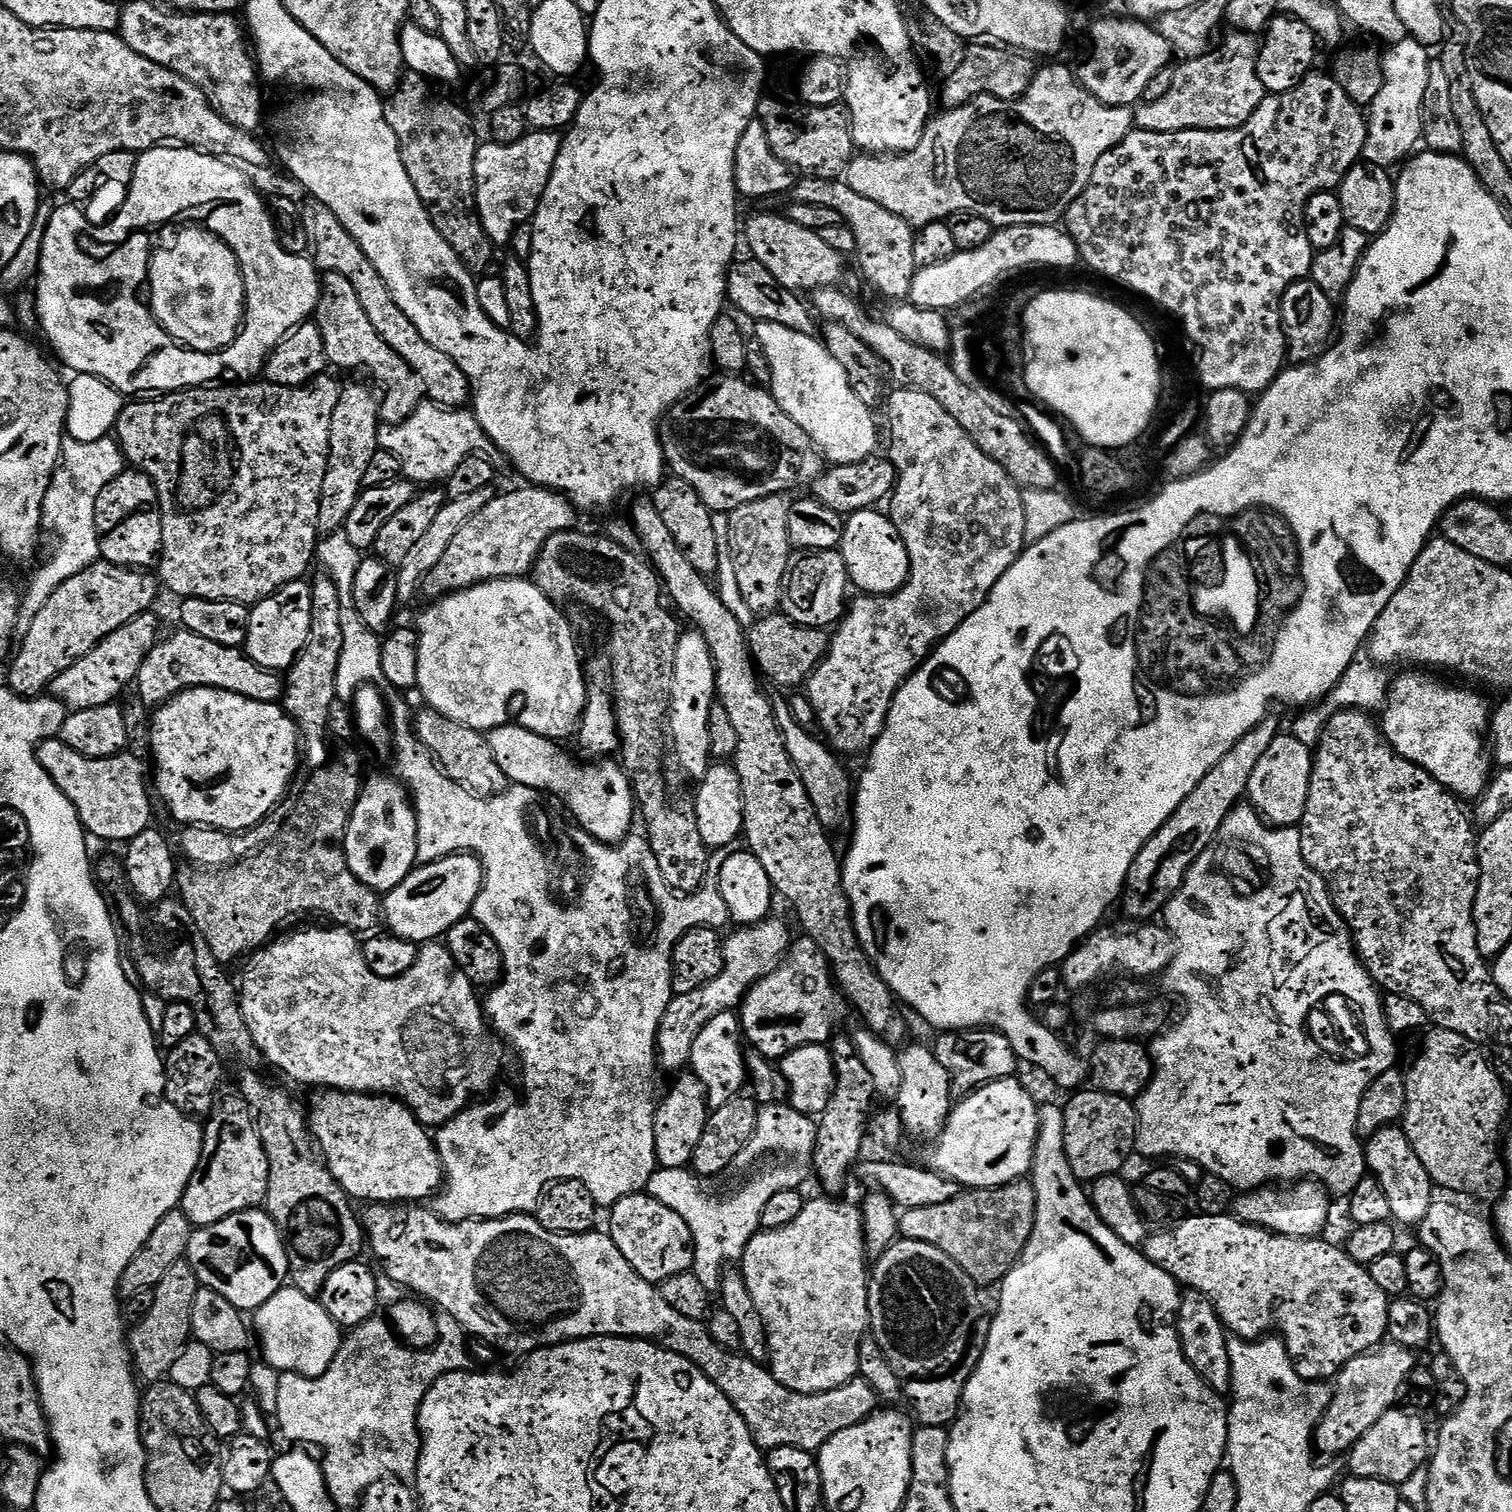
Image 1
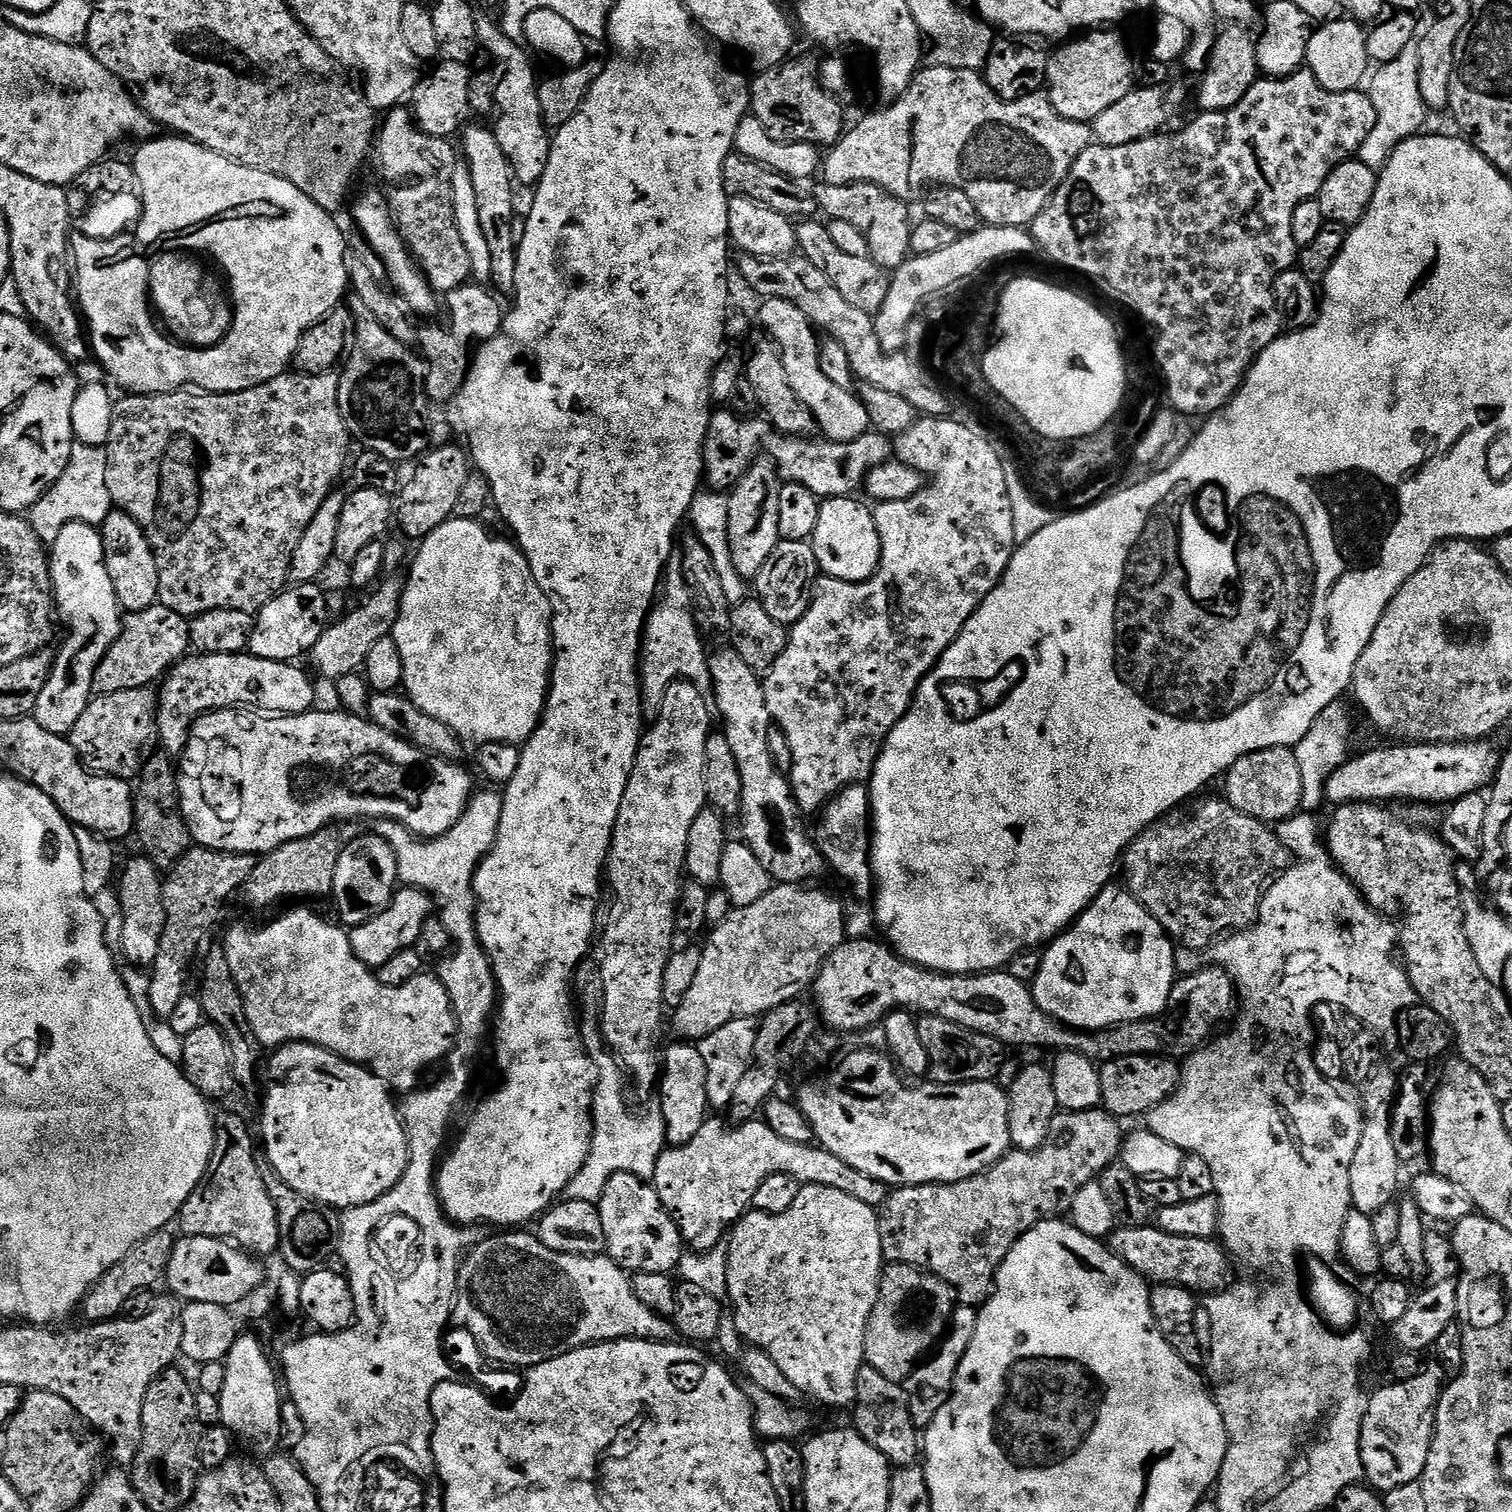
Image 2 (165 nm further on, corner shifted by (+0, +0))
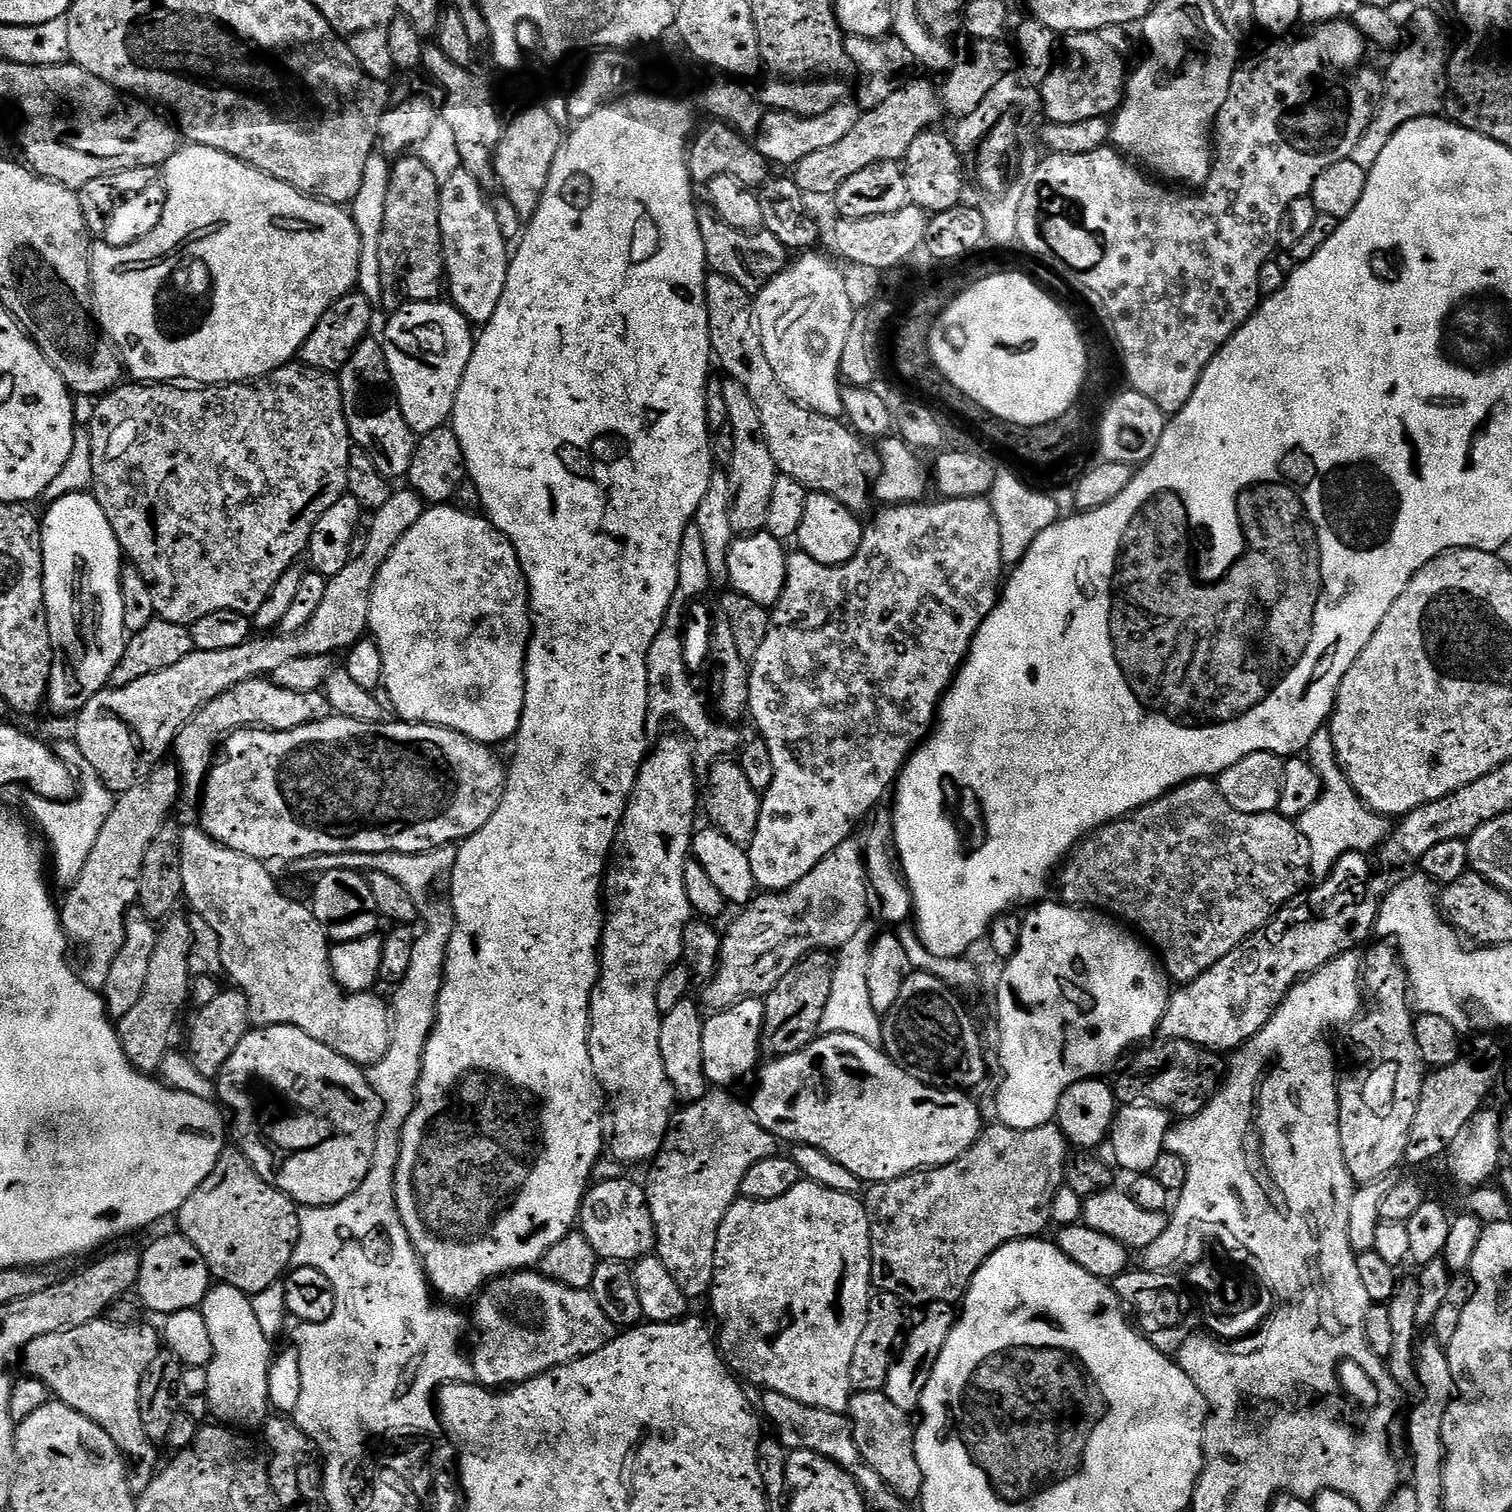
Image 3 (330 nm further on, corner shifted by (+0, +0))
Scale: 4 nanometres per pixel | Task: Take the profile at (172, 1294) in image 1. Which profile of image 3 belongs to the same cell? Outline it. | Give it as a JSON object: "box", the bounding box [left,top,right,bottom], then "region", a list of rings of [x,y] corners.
{"box":[22,1318,162,1486],"region":[[[106,1318],[92,1320],[86,1326],[78,1326],[78,1330],[66,1330],[62,1334],[42,1334],[42,1338],[34,1338],[24,1347],[22,1361],[29,1377],[33,1380],[46,1382],[49,1393],[59,1403],[78,1410],[90,1422],[102,1426],[106,1434],[118,1446],[118,1450],[140,1472],[133,1471],[130,1476],[131,1483],[136,1486],[145,1486],[154,1479],[153,1473],[157,1471],[156,1448],[157,1445],[149,1440],[146,1434],[146,1426],[142,1422],[142,1410],[140,1409],[140,1387],[146,1370],[150,1370],[150,1362],[158,1358],[162,1351],[162,1336],[148,1325],[148,1322],[131,1324],[130,1326],[118,1326],[112,1324]]]}

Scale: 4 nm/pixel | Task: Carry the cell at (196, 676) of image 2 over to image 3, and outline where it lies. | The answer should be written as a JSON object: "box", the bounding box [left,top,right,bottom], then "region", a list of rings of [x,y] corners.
{"box":[174,678,333,809],"region":[[[271,678],[247,680],[220,694],[214,702],[206,704],[202,711],[176,735],[174,762],[180,770],[180,804],[183,807],[199,809],[204,795],[204,784],[208,771],[216,758],[221,744],[239,728],[268,728],[272,732],[289,732],[298,726],[322,722],[333,715],[330,702],[323,691],[298,694],[298,690],[282,690]]]}

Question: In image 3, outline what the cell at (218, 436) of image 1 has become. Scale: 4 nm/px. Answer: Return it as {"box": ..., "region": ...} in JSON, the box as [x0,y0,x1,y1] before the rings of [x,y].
{"box":[86,362,354,628],"region":[[[289,362],[283,368],[274,370],[268,376],[261,376],[258,380],[242,384],[177,386],[172,382],[132,382],[129,385],[129,388],[117,386],[111,392],[105,392],[103,396],[95,401],[96,409],[94,410],[94,417],[91,419],[86,430],[91,438],[92,495],[102,506],[102,510],[106,514],[106,518],[110,522],[114,534],[118,538],[121,553],[127,559],[129,556],[132,559],[129,560],[131,567],[139,568],[142,578],[146,578],[146,586],[150,586],[150,595],[154,598],[154,610],[156,611],[157,617],[161,620],[174,622],[175,625],[182,625],[188,628],[194,622],[198,622],[199,618],[206,618],[207,614],[214,614],[218,610],[234,610],[235,613],[242,614],[243,616],[249,618],[255,617],[256,611],[262,606],[262,602],[266,602],[270,590],[274,590],[278,578],[282,578],[284,571],[293,567],[299,561],[296,560],[299,556],[303,557],[307,553],[308,543],[310,542],[312,531],[318,522],[318,518],[322,518],[322,514],[326,514],[326,510],[330,510],[330,506],[334,506],[334,502],[338,502],[338,498],[342,498],[348,491],[348,459],[350,458],[354,445],[352,435],[348,433],[348,427],[346,426],[339,379],[331,372],[320,372],[316,368],[309,368],[307,364]]]}

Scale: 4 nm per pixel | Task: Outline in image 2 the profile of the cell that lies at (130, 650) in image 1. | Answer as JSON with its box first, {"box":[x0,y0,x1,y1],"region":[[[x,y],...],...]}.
{"box":[92,602,192,696],"region":[[[157,602],[146,610],[127,613],[118,638],[94,670],[92,691],[96,696],[118,694],[118,690],[138,690],[163,681],[179,660],[189,655],[192,639],[188,620],[166,605]]]}

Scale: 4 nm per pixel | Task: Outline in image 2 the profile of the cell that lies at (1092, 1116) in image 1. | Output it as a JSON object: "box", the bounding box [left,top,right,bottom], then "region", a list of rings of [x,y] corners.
{"box":[878,1107,1125,1306],"region":[[[1103,1107],[1091,1108],[1090,1110],[1078,1110],[1077,1112],[1057,1111],[1056,1117],[1050,1122],[1050,1130],[1048,1136],[1040,1144],[1039,1148],[1035,1148],[1032,1152],[1022,1152],[1019,1150],[1009,1150],[997,1164],[992,1164],[984,1172],[974,1174],[965,1180],[959,1180],[953,1184],[914,1184],[911,1186],[900,1186],[895,1190],[889,1191],[888,1197],[885,1198],[883,1204],[878,1209],[878,1234],[882,1234],[882,1254],[888,1264],[913,1264],[916,1268],[923,1268],[934,1273],[938,1278],[945,1280],[952,1287],[956,1294],[956,1299],[960,1304],[971,1304],[973,1306],[983,1305],[984,1301],[992,1295],[994,1281],[996,1279],[996,1271],[1000,1268],[1000,1263],[1006,1258],[1006,1254],[1010,1254],[1010,1250],[1017,1244],[1024,1235],[1035,1224],[1039,1224],[1045,1218],[1055,1217],[1057,1214],[1069,1207],[1074,1198],[1074,1194],[1078,1194],[1078,1190],[1082,1190],[1082,1186],[1093,1183],[1099,1178],[1105,1170],[1112,1164],[1117,1163],[1120,1158],[1120,1148],[1124,1145],[1125,1133],[1120,1132],[1121,1121],[1104,1111]]]}

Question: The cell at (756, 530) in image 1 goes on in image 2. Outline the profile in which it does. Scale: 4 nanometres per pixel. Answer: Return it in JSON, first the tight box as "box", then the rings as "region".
{"box":[728,458,781,582],"region":[[[761,458],[752,463],[750,470],[731,489],[728,496],[730,553],[735,569],[747,582],[755,581],[762,566],[766,566],[781,542],[778,530],[778,494],[781,483],[776,464],[771,458]]]}

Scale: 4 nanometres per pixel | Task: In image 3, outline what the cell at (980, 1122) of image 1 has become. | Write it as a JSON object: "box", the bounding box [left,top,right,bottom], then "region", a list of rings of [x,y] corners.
{"box":[750,1032,982,1185],"region":[[[832,1032],[828,1035],[819,1035],[813,1040],[810,1046],[806,1046],[800,1052],[795,1052],[789,1056],[778,1056],[769,1059],[769,1064],[759,1073],[760,1081],[756,1084],[756,1093],[750,1099],[752,1117],[765,1128],[765,1130],[775,1136],[777,1141],[784,1142],[789,1140],[789,1145],[795,1146],[805,1144],[814,1146],[822,1150],[831,1160],[846,1166],[850,1174],[854,1174],[861,1182],[869,1185],[884,1184],[887,1180],[909,1176],[911,1172],[923,1172],[929,1168],[941,1168],[944,1164],[954,1162],[975,1140],[980,1137],[982,1123],[980,1124],[980,1108],[967,1096],[964,1090],[945,1090],[940,1086],[924,1084],[921,1080],[914,1079],[905,1068],[900,1068],[888,1055],[885,1054],[883,1047],[870,1045],[862,1039],[855,1037],[854,1034]]]}

